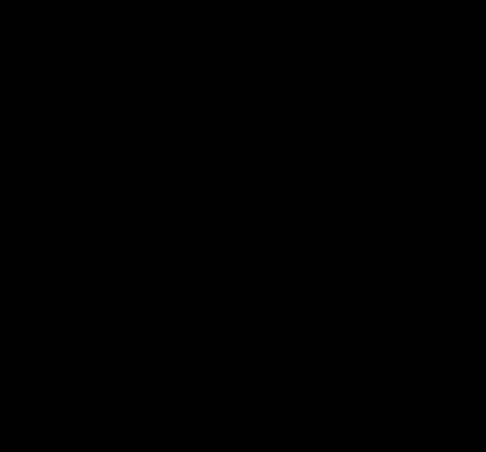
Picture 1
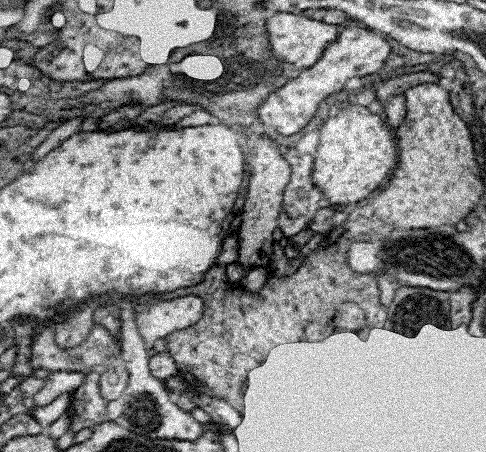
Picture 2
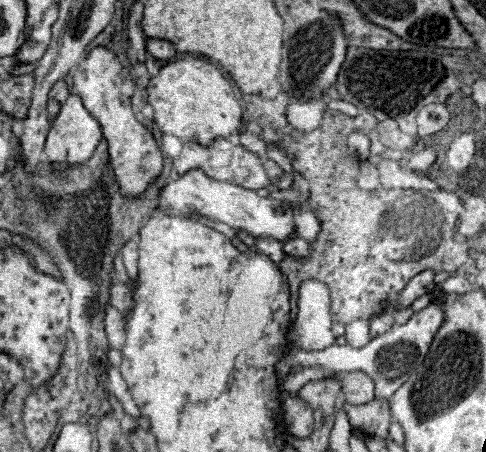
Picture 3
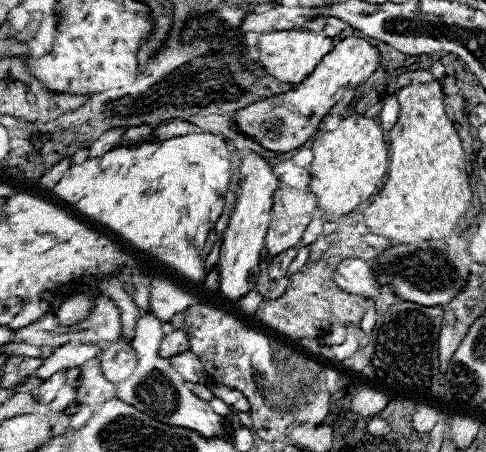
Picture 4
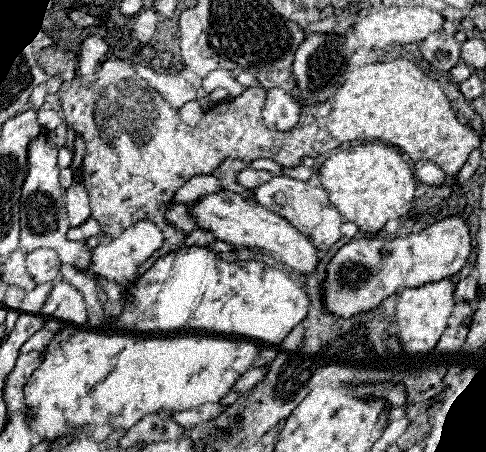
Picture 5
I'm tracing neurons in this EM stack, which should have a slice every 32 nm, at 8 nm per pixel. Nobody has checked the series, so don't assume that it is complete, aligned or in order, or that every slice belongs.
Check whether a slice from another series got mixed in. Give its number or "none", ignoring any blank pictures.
none

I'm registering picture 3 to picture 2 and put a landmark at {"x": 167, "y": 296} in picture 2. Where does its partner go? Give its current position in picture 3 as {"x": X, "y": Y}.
{"x": 295, "y": 315}

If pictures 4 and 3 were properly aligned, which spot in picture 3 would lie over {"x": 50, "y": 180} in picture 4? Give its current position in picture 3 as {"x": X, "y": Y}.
{"x": 123, "y": 394}

